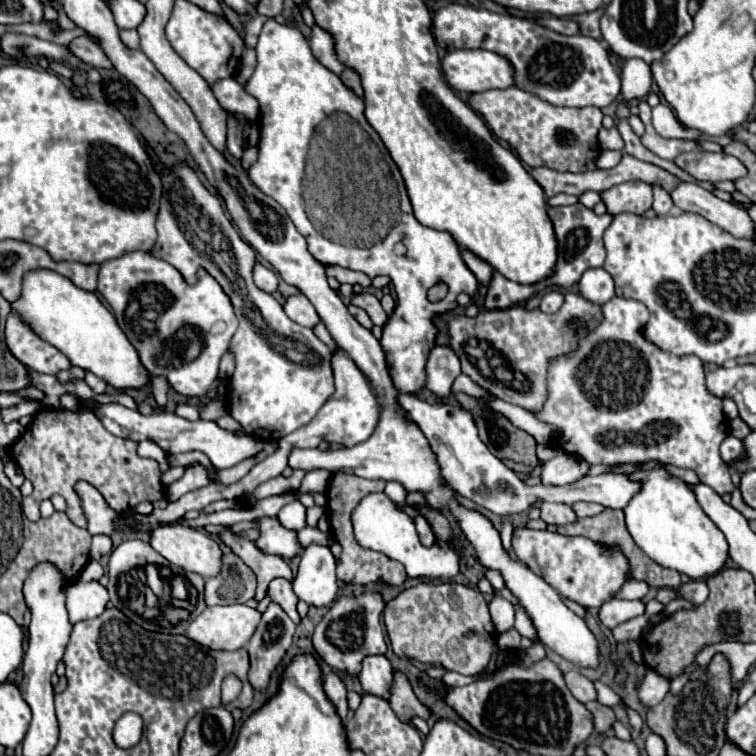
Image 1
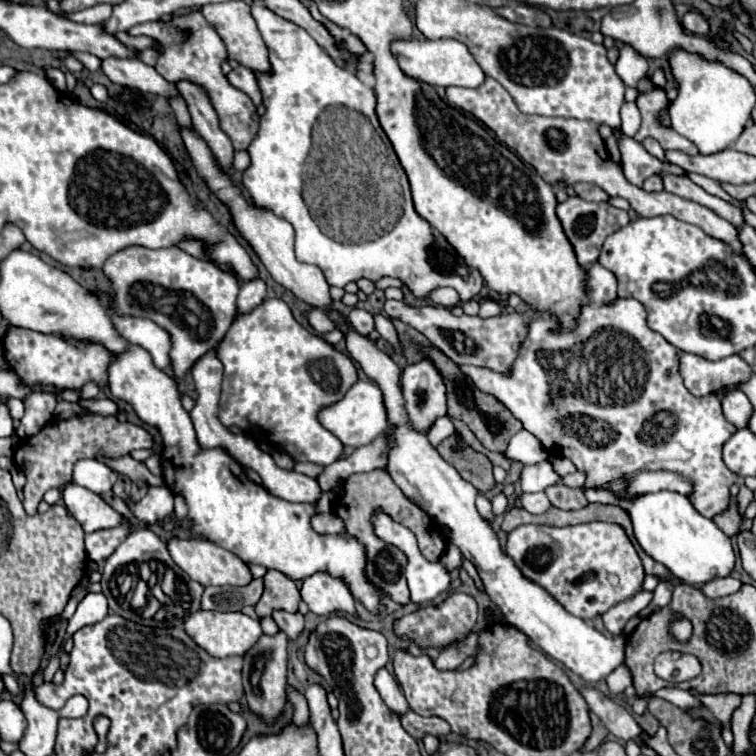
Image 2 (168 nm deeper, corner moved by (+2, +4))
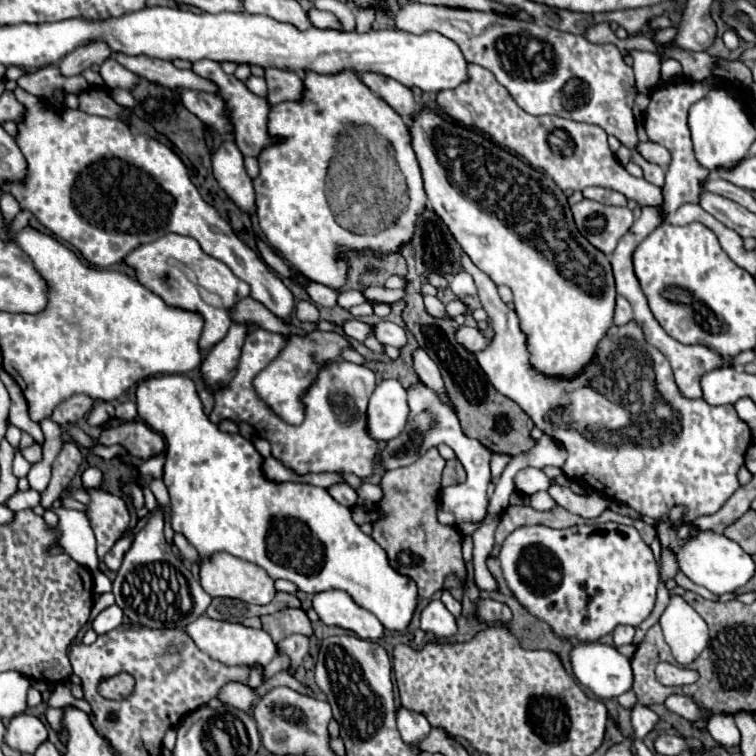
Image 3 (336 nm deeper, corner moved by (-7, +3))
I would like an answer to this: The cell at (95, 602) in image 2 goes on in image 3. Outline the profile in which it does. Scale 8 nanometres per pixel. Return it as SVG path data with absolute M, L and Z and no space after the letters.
M113 604L113 606L109 606L109 608L105 608L103 612L97 614L97 618L91 622L91 628L97 634L105 634L105 632L117 628L121 622L123 622L123 612L121 612L119 606Z

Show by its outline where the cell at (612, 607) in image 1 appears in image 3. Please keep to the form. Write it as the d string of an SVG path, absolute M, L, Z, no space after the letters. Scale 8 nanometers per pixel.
M617 626L613 630L613 638L615 638L615 646L623 646L623 644L631 644L635 634L633 626Z

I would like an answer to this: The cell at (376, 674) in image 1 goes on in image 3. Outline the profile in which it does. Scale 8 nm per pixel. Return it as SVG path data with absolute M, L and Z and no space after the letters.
M401 706L397 708L397 728L401 732L401 738L413 744L413 742L421 742L429 734L431 724L427 722L427 718L423 718L423 714L411 712Z

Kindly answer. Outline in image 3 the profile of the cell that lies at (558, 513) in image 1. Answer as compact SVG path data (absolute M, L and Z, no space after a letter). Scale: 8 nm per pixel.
M537 492L531 496L531 506L535 510L551 510L555 508L555 500L547 492Z

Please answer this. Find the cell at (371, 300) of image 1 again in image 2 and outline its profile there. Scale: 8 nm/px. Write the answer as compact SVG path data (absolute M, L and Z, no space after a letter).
M376 315L376 331L392 345L394 353L404 353L404 345L398 339L398 333L396 333L396 329L394 329L394 325L392 325L390 319L386 319L382 315Z

